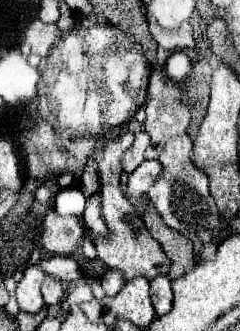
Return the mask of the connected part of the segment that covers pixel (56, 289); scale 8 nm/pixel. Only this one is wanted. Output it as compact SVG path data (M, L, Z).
M48 276L42 284L42 296L44 296L44 302L46 306L54 306L62 300L64 296L64 288L62 288L62 282L54 276Z

